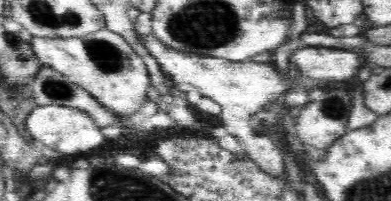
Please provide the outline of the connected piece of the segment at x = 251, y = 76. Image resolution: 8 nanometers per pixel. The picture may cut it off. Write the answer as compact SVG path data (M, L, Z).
M152 34L148 36L139 36L138 41L144 45L144 49L156 59L160 70L165 78L170 80L170 85L178 90L190 92L196 90L202 96L206 96L220 104L222 126L227 134L240 138L246 144L245 151L252 161L262 172L280 178L284 175L284 158L280 153L275 137L270 134L260 135L256 128L248 124L250 116L260 112L270 100L282 98L284 92L290 88L290 80L282 80L278 70L272 64L257 64L252 61L234 63L230 60L212 58L198 54L189 54L188 52L176 52L165 46L158 38Z

